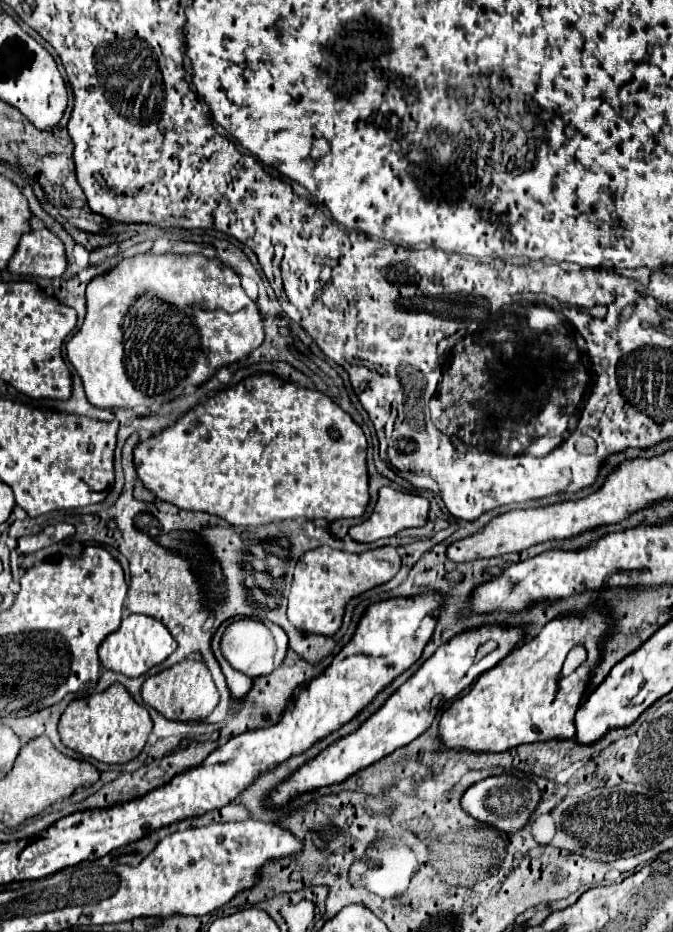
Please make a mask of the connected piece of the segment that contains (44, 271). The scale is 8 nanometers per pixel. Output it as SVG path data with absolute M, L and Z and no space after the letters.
M48 228L30 230L20 238L14 256L8 262L8 272L18 276L58 278L66 270L64 244Z

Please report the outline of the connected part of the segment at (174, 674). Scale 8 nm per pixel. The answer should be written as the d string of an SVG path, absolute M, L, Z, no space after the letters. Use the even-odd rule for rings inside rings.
M184 660L178 662L154 676L150 676L142 684L142 700L156 708L160 714L164 714L170 720L180 720L180 722L200 722L204 720L218 704L218 690L212 682L210 670L206 668L204 662L194 662L194 660Z

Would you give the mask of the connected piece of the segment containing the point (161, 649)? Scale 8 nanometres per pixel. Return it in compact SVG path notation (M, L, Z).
M130 614L122 620L122 626L100 644L98 656L104 668L112 672L122 672L130 678L138 678L144 672L148 672L152 666L164 662L174 650L176 650L176 640L162 622L146 614Z

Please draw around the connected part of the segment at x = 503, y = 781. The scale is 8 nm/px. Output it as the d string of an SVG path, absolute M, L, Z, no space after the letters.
M516 774L488 776L472 784L460 798L460 806L468 816L508 834L524 830L540 802L542 802L542 790L538 788L538 784L532 778L526 778L526 776L520 778Z

